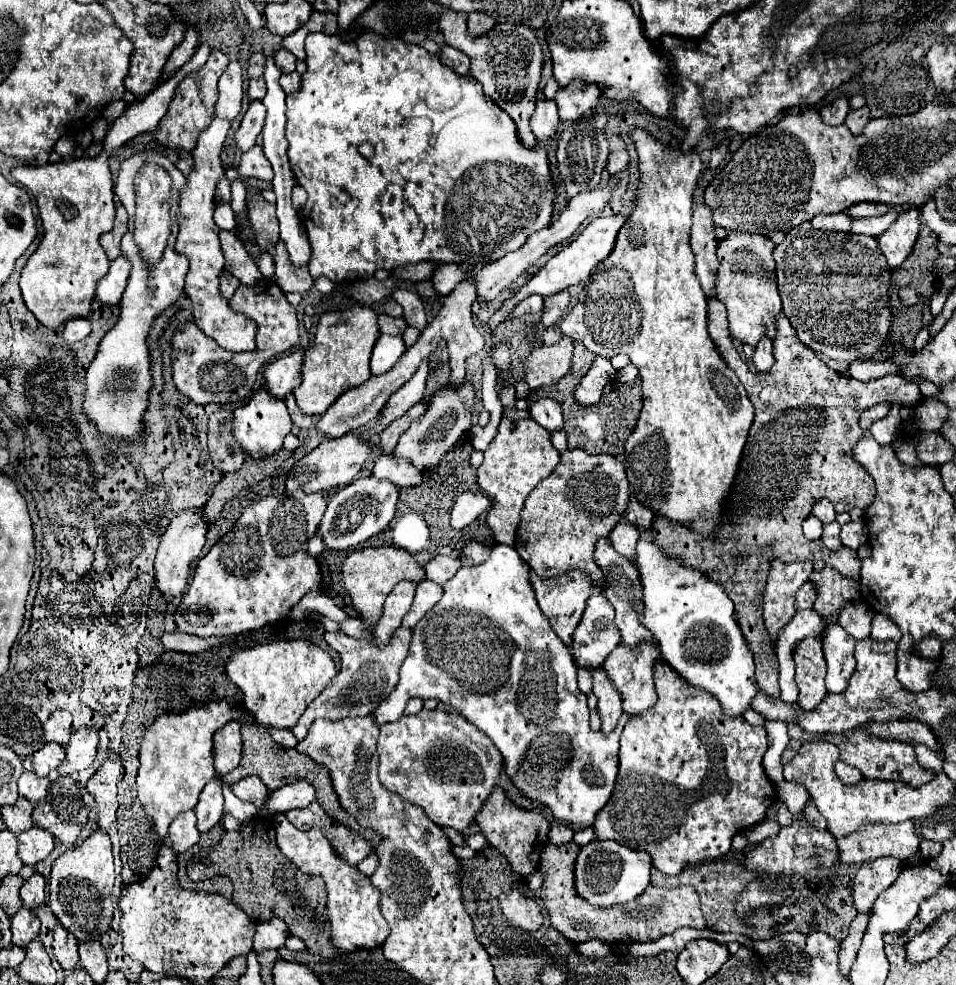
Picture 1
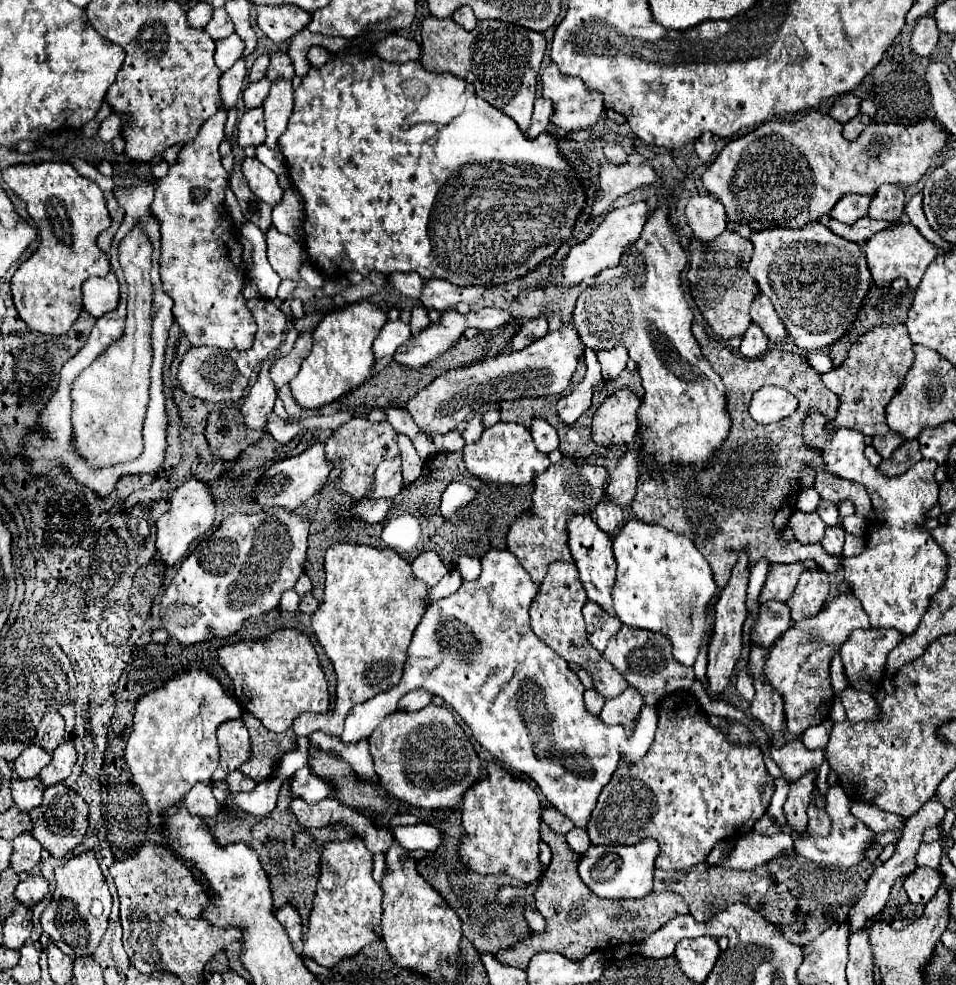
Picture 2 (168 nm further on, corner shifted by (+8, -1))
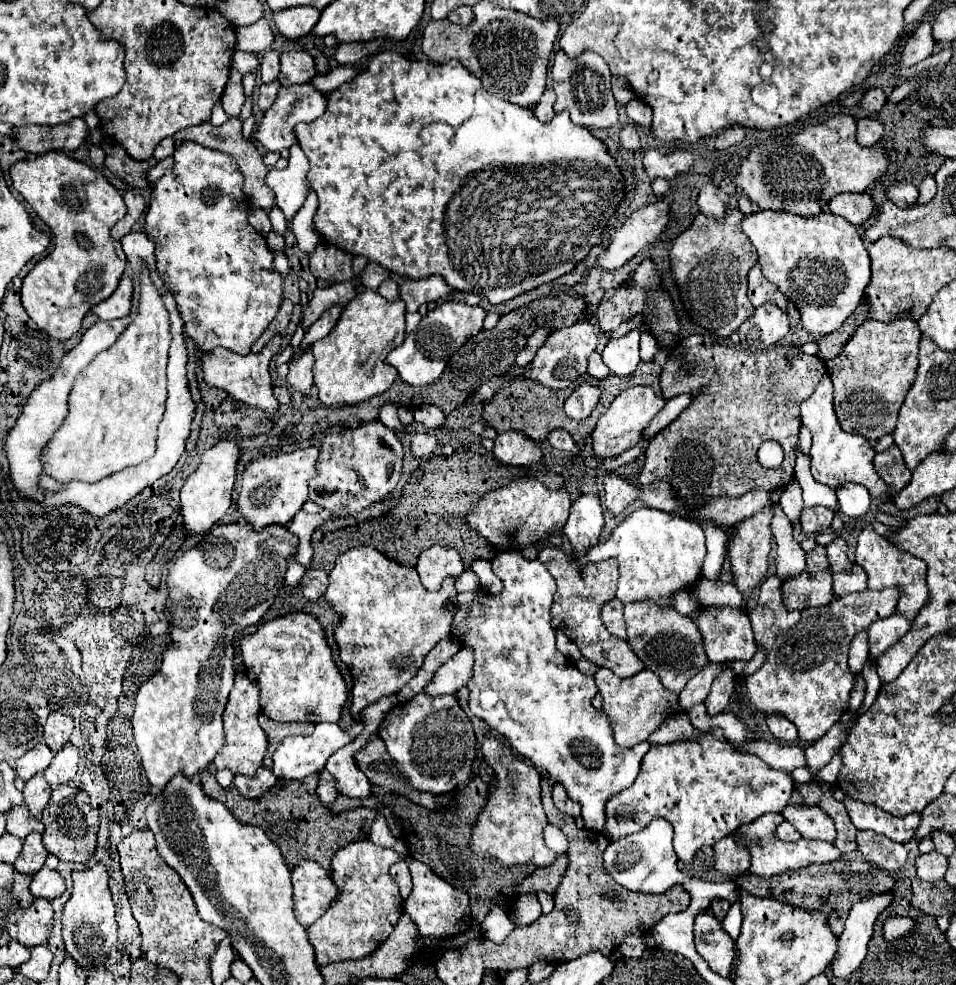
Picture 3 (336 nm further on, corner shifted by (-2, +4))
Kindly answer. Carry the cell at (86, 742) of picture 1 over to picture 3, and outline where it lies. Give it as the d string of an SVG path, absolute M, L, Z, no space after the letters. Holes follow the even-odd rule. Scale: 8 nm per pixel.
M67 742L63 746L63 750L59 750L51 762L51 766L43 772L47 782L51 784L51 788L73 780L73 776L77 774L77 764L79 764L79 750Z

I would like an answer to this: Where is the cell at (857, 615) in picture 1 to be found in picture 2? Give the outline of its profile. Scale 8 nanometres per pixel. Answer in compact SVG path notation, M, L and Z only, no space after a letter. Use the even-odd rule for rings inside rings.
M845 593L831 599L827 607L821 609L821 613L815 617L791 623L791 627L773 643L773 649L769 649L769 657L765 661L763 675L765 683L773 685L773 689L783 697L785 723L791 735L799 737L805 733L805 729L829 719L835 701L829 681L829 661L855 629L869 627L869 617L861 601L857 601L853 593Z

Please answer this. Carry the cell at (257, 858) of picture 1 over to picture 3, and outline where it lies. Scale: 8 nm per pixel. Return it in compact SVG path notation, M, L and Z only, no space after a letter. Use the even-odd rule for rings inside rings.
M203 770L197 774L195 778L201 786L203 792L217 800L223 802L233 816L243 822L243 824L251 824L257 828L263 828L267 832L267 836L279 846L285 864L293 870L303 858L315 860L319 862L325 870L331 870L329 860L331 856L345 844L355 842L355 840L365 840L369 838L371 832L371 824L377 818L377 812L373 812L371 808L355 808L349 812L339 812L333 814L331 810L327 810L319 798L315 796L315 788L319 782L319 774L311 774L307 778L301 780L277 780L273 784L271 790L267 790L263 796L259 798L247 798L241 796L235 788L231 790L223 790L217 780L209 774L209 770Z

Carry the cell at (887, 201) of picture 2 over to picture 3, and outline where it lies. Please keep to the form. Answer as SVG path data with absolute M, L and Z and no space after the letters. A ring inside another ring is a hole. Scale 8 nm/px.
M895 182L893 186L885 188L885 196L887 200L891 200L895 206L899 208L909 208L915 204L917 200L917 186L911 182Z

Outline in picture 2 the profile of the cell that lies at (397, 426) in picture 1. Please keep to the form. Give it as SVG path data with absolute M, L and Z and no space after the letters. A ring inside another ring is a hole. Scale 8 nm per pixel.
M361 417L351 419L343 423L339 429L335 429L333 435L325 441L327 461L331 461L335 467L341 467L341 475L335 491L341 495L347 495L353 501L365 499L373 491L373 473L377 465L399 453L395 435L397 431L389 425L389 421L371 423L369 419L361 419Z

